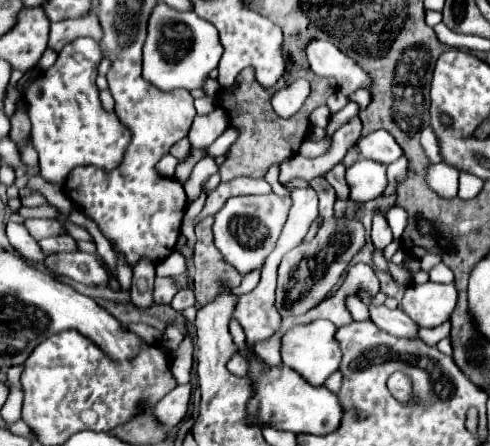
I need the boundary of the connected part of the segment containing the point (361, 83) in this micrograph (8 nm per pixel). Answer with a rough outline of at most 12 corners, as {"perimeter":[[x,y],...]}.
{"perimeter":[[312,40],[314,74],[336,78],[346,96],[372,90],[372,78],[332,42]]}

